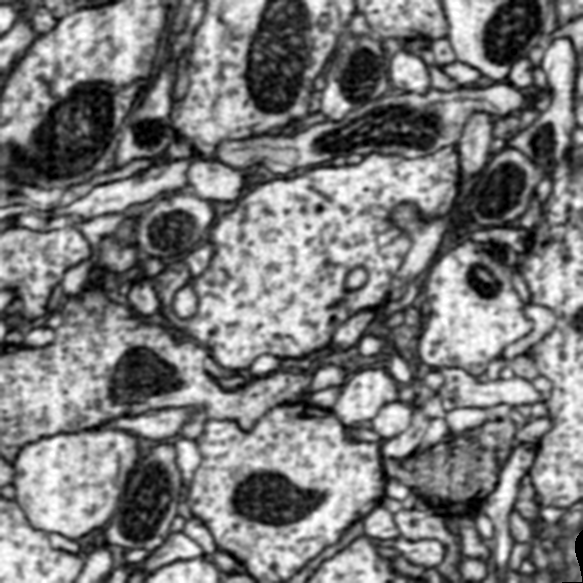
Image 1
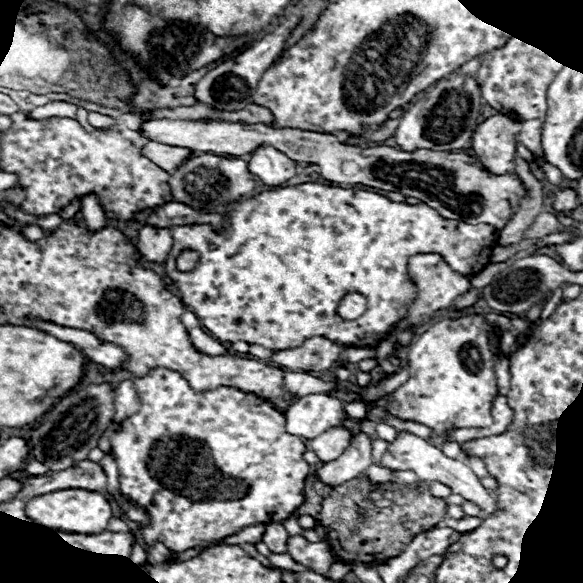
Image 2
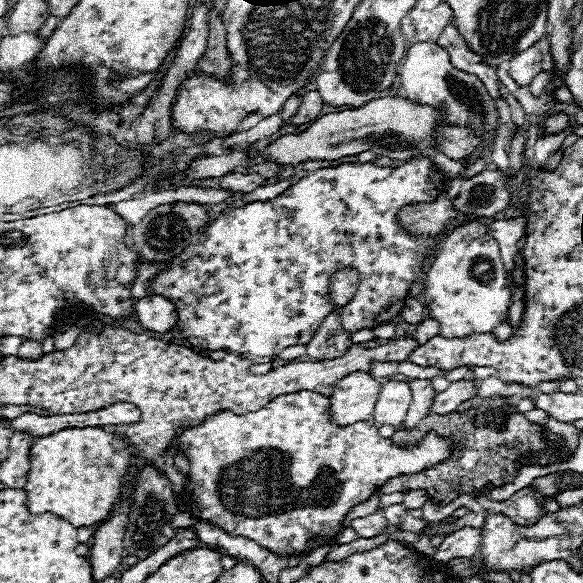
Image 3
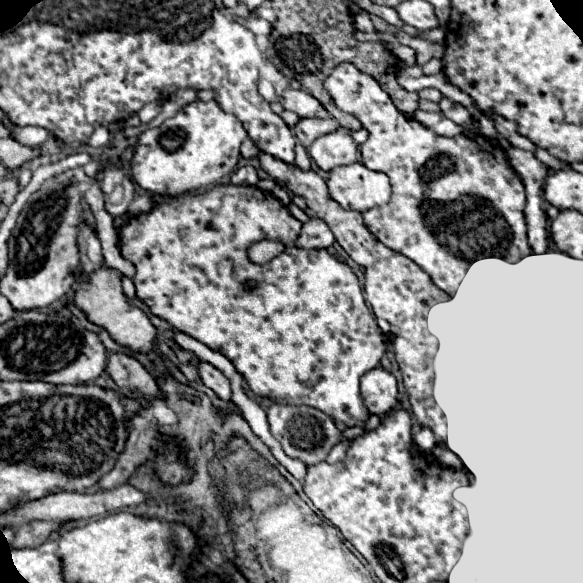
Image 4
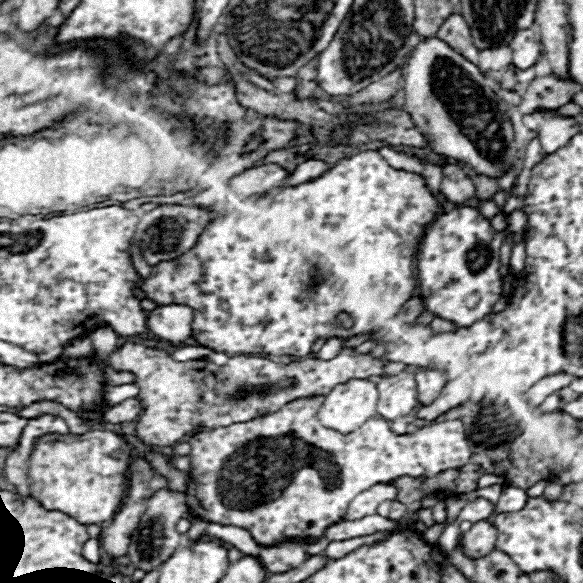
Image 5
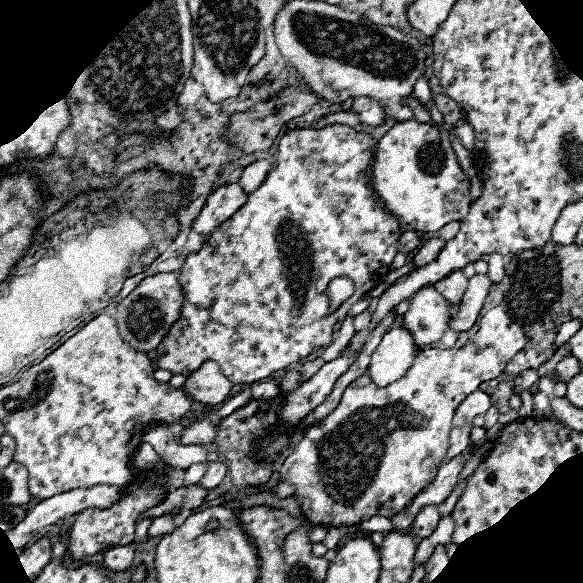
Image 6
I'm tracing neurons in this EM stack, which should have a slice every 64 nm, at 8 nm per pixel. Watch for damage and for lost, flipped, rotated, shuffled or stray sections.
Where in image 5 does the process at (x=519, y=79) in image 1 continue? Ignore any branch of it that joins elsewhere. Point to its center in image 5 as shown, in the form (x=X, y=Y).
(x=526, y=48)

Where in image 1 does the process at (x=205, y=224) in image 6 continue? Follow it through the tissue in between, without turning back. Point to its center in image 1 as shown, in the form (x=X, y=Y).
(x=213, y=181)

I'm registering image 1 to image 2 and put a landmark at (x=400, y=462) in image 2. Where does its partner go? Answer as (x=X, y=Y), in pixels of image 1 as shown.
(x=461, y=402)

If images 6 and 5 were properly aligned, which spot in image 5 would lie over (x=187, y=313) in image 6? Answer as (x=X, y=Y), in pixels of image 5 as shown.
(x=196, y=256)

